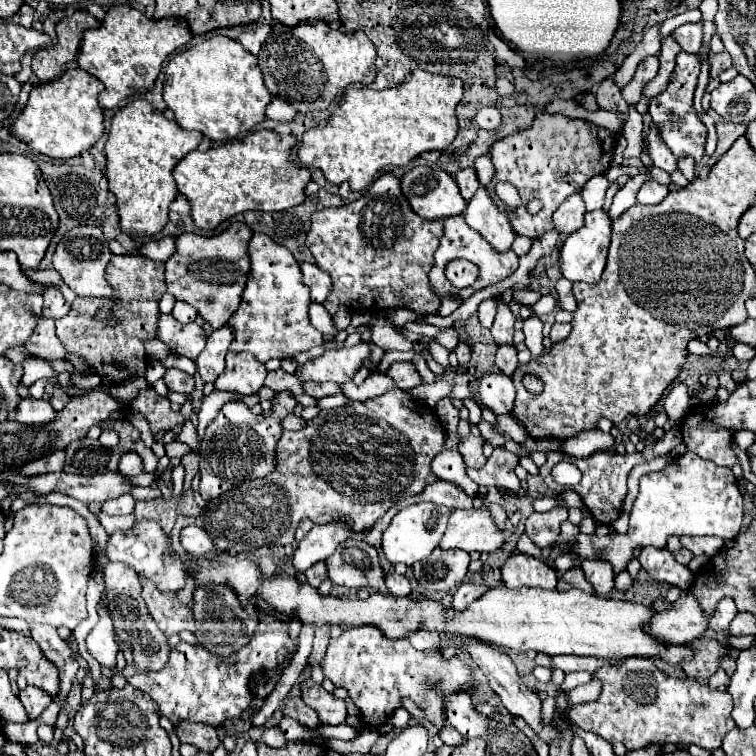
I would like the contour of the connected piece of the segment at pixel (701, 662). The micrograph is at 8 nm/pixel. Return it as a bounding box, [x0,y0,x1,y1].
[683,638,731,680]

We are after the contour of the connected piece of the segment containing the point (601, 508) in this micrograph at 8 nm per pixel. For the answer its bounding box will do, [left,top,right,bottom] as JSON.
[539,446,653,526]

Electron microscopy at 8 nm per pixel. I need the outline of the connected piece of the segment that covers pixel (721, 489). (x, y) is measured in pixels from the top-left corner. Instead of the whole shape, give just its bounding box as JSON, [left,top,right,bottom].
[573,452,743,572]

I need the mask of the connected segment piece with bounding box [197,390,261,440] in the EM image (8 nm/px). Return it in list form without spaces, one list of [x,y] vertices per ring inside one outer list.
[[[214,390],[208,396],[204,396],[201,408],[197,413],[197,434],[199,440],[203,439],[207,424],[210,424],[216,418],[222,406],[229,401],[236,400],[242,401],[243,403],[247,404],[249,408],[251,408],[255,404],[260,403],[261,401],[258,395],[244,396],[238,393],[231,393],[218,390]]]

